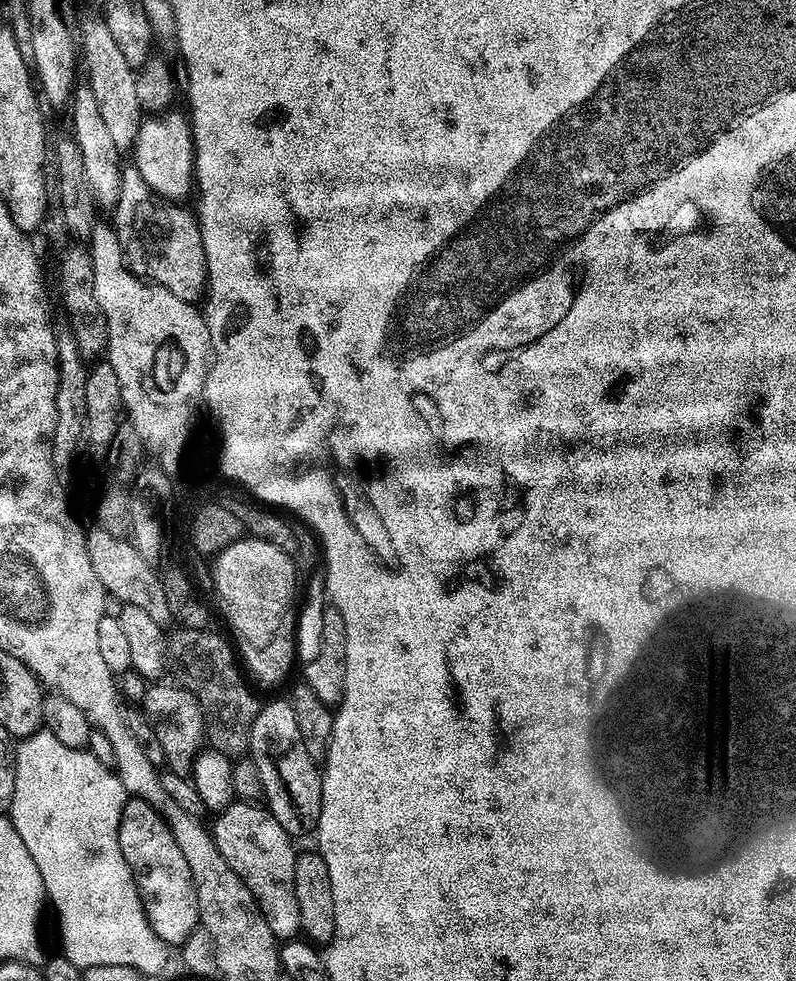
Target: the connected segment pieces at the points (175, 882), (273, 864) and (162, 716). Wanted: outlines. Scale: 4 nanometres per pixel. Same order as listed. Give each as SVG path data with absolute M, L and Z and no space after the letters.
M130 798L122 810L118 846L136 878L140 902L154 934L170 946L184 944L200 923L200 907L190 878L190 866L186 866L186 858L182 850L178 850L168 823L145 800Z
M233 802L223 808L215 820L216 825L211 825L210 828L212 841L218 846L222 858L226 858L230 870L234 870L238 878L242 878L246 890L250 890L250 894L256 899L261 914L266 918L266 926L270 926L277 941L297 939L301 935L298 894L294 894L294 862L298 852L297 849L292 849L293 837L288 835L282 822L278 822L278 818L274 818L274 814L267 807L256 802Z
M149 683L142 701L142 712L150 726L158 734L158 743L162 746L167 771L179 776L191 777L196 755L205 747L204 711L196 695L183 683Z

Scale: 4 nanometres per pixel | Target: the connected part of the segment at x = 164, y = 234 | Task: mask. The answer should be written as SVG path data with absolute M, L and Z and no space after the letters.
M128 166L120 173L120 197L114 209L116 221L114 227L120 249L124 255L124 263L135 276L151 283L161 284L170 294L178 294L187 304L203 301L208 286L208 267L206 266L206 250L202 246L202 234L197 217L192 216L186 209L180 208L179 203L169 202L156 195L142 182L135 166Z

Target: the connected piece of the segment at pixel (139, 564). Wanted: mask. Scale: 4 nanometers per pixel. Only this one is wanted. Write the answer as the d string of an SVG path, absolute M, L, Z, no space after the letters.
M99 526L93 527L86 536L90 562L94 566L94 574L98 574L98 582L102 582L105 593L121 605L139 606L154 618L162 626L173 623L170 614L170 605L166 603L166 590L164 581L159 571L155 572L153 561L142 558L138 550L133 546L131 539L120 539L108 534Z

